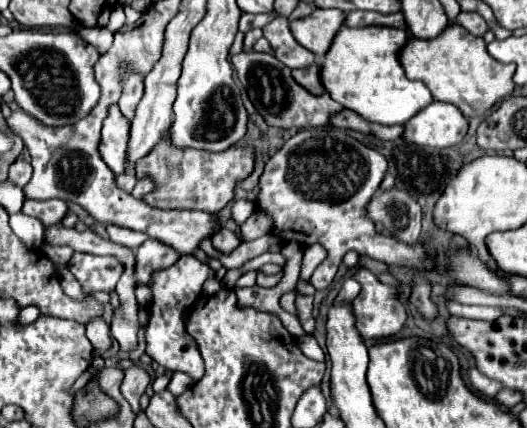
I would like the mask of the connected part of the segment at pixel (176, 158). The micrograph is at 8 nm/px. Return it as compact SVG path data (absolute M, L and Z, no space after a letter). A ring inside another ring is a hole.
M165 130L161 142L143 156L137 164L137 180L149 178L155 190L145 196L145 202L163 210L203 210L221 212L235 198L237 182L251 176L255 168L253 146L231 146L225 152L207 152L197 148L179 148L171 142L169 130Z

